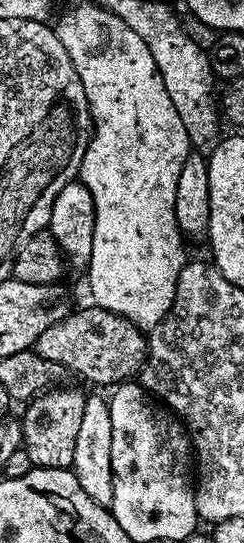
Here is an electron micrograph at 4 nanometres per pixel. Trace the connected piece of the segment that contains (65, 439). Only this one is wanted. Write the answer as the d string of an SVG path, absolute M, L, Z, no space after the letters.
M59 385L25 404L26 412L20 415L22 447L26 449L33 466L73 468L76 433L80 430L80 420L84 418L86 395L70 386Z

